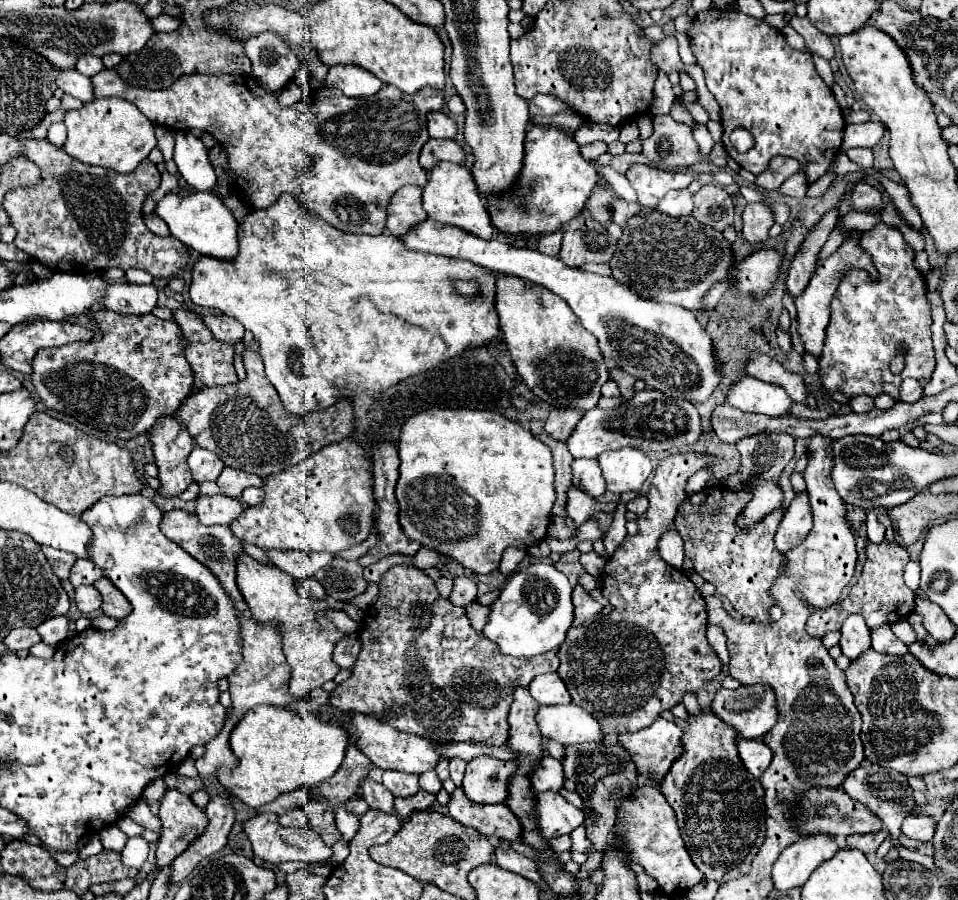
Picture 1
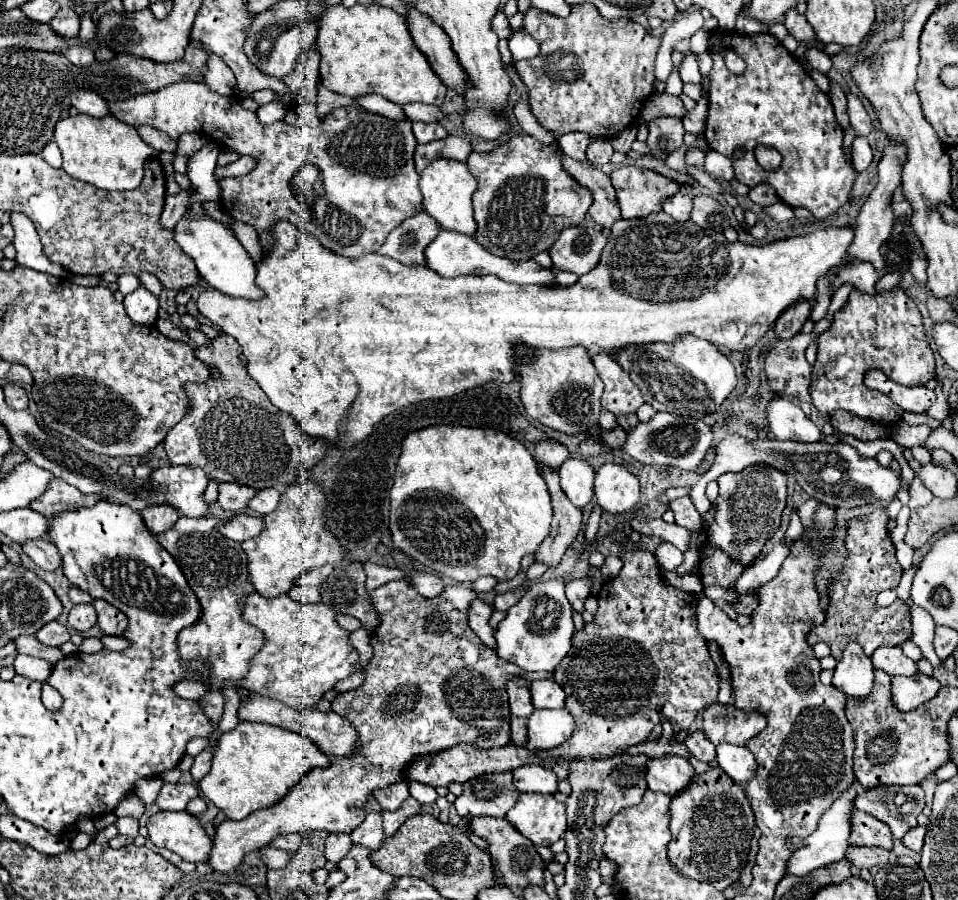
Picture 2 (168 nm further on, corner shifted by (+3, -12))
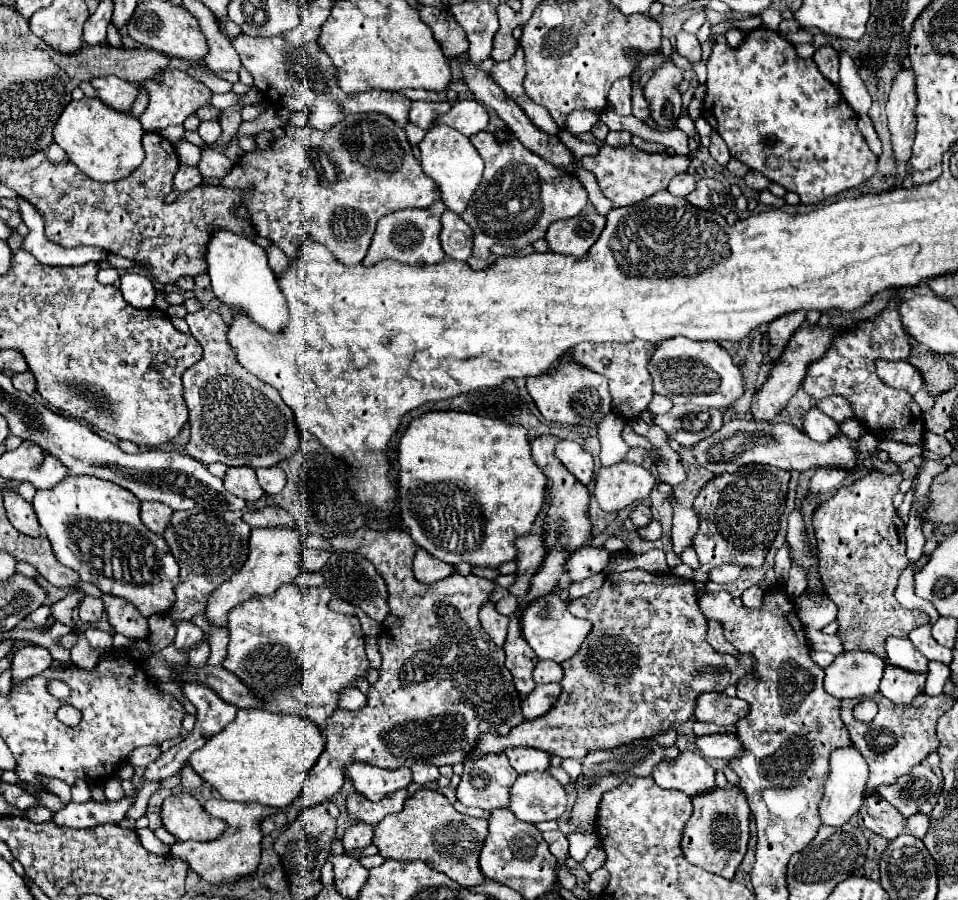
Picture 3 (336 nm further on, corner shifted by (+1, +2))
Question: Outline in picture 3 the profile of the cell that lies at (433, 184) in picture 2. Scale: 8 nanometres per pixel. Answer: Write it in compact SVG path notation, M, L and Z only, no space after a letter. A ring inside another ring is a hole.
M441 124L441 126L433 126L427 130L425 138L419 144L419 150L421 150L421 168L439 186L443 204L451 212L463 214L475 192L475 186L479 186L481 176L483 176L483 160L477 154L471 140L463 136L461 132Z

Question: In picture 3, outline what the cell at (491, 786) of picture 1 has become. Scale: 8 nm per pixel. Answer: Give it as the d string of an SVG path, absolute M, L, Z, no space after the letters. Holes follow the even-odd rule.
M505 754L465 760L465 772L457 786L457 800L463 806L477 806L485 812L509 806L509 790L519 774L511 770Z

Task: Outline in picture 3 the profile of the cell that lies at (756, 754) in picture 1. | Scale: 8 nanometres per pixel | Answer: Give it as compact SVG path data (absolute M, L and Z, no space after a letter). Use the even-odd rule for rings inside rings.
M721 732L695 738L695 744L707 758L723 758L731 762L733 758L739 758L743 754L743 744L735 732Z

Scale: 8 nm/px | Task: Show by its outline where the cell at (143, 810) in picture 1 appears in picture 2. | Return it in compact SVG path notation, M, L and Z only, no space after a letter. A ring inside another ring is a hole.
M131 792L131 794L121 802L121 806L115 808L115 814L117 814L117 818L121 818L121 816L141 818L143 810L145 810L145 804L139 800L139 796L137 796L135 792Z

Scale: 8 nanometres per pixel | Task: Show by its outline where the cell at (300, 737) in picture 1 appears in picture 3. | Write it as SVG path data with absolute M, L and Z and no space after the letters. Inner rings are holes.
M245 708L237 710L235 720L197 750L189 764L225 800L285 808L299 796L311 766L325 750L325 742L321 730L307 718Z

